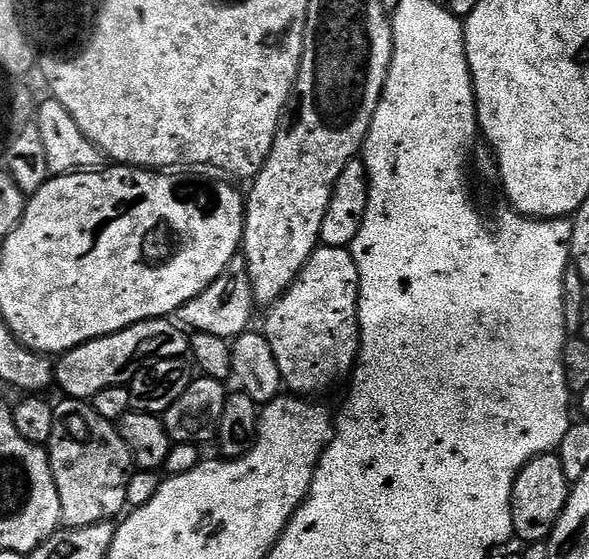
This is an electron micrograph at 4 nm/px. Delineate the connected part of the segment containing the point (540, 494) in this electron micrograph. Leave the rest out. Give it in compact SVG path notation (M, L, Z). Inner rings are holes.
M558 452L542 453L529 463L517 475L511 488L511 518L515 528L514 536L520 537L523 543L532 541L547 541L553 527L557 527L557 519L567 506L571 494L572 482L565 479L565 470L561 467Z

